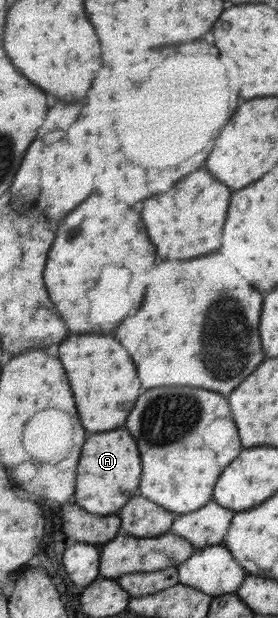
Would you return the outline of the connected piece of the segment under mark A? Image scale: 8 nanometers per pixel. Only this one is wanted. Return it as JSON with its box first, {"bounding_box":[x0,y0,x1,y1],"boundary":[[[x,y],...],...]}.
{"bounding_box":[77,429,141,515],"boundary":[[[127,429],[97,433],[87,439],[83,449],[83,459],[79,465],[79,481],[77,481],[77,503],[87,507],[87,511],[95,515],[109,515],[119,511],[131,497],[141,495],[141,453],[137,449],[137,441]]]}

